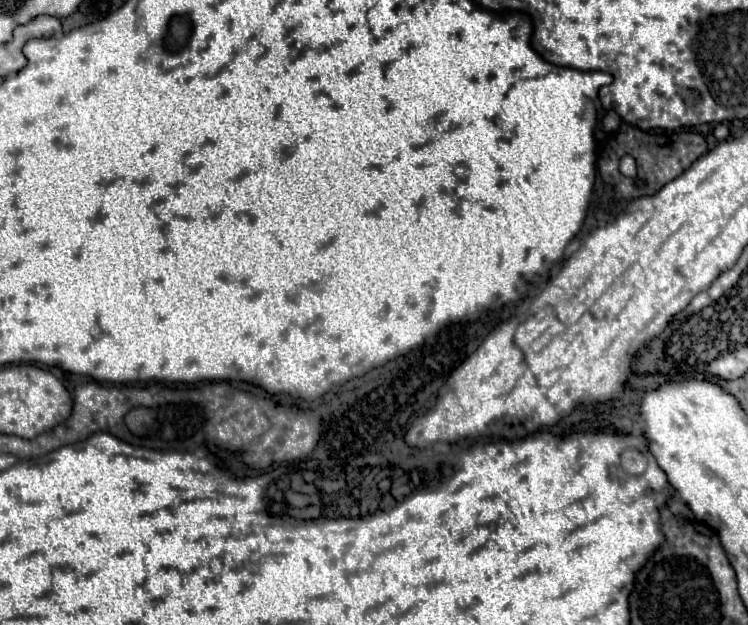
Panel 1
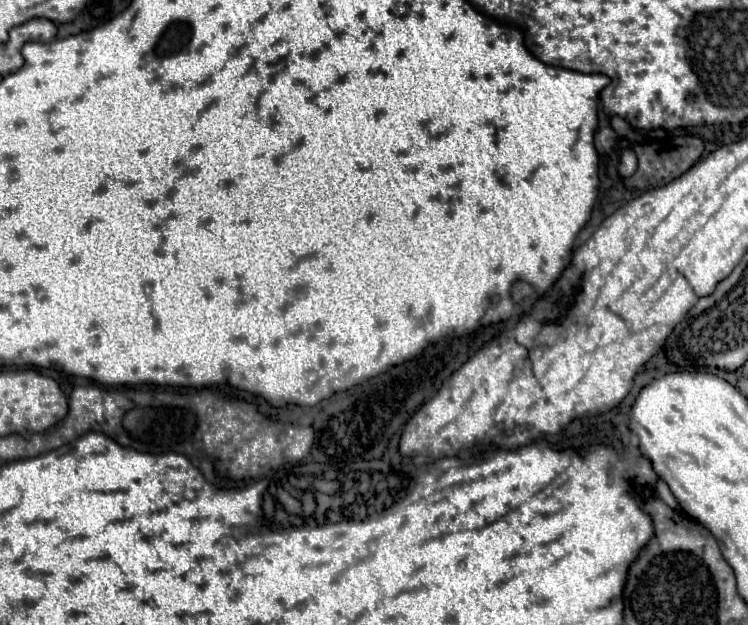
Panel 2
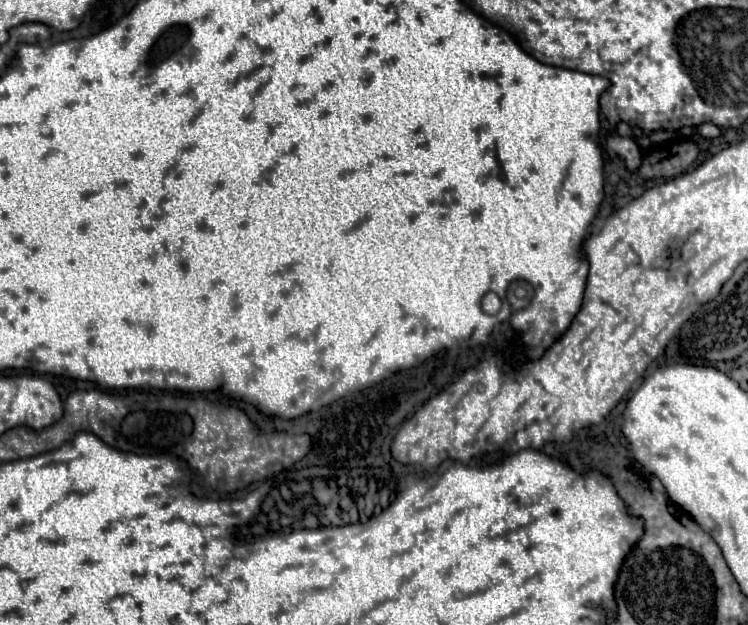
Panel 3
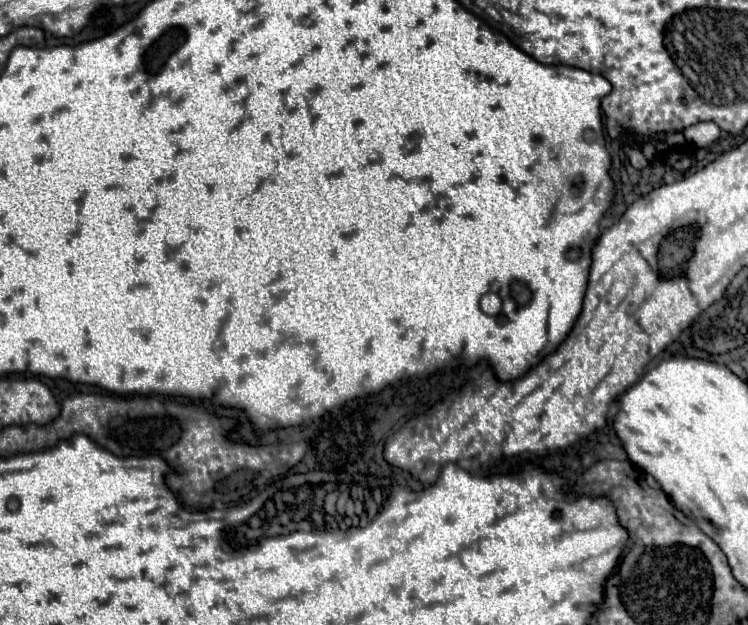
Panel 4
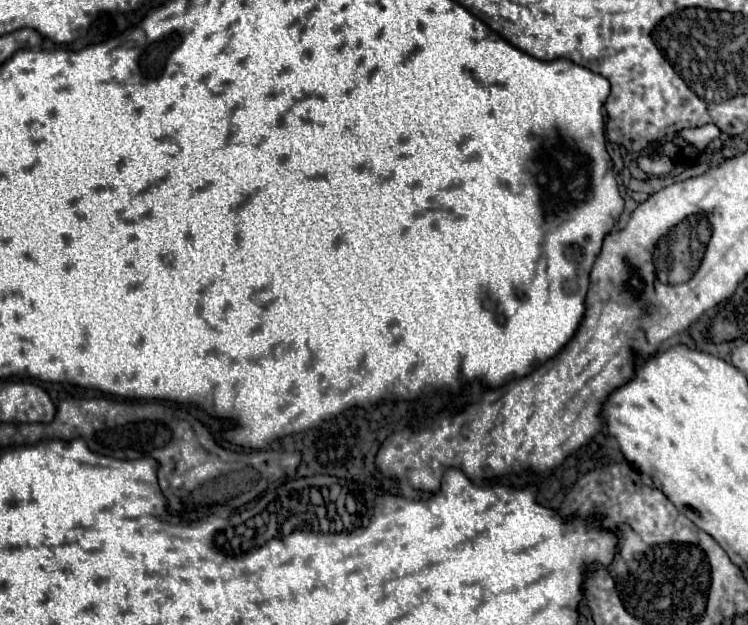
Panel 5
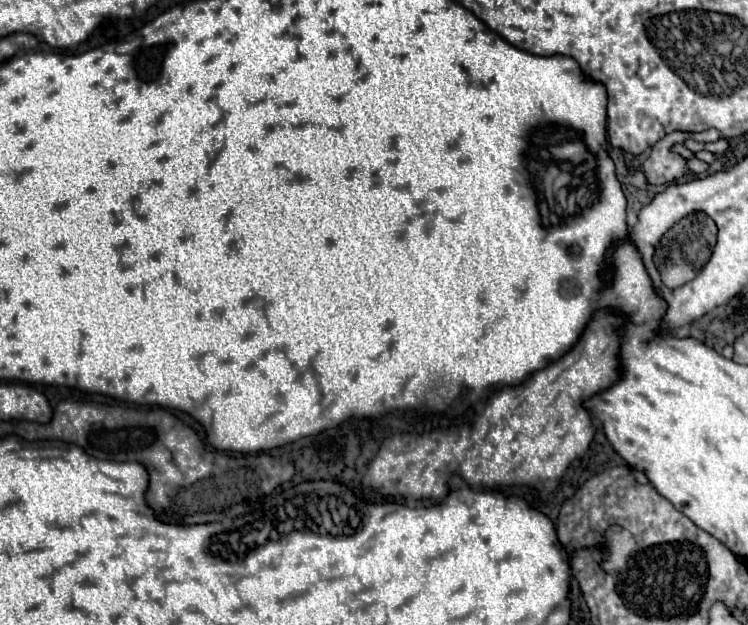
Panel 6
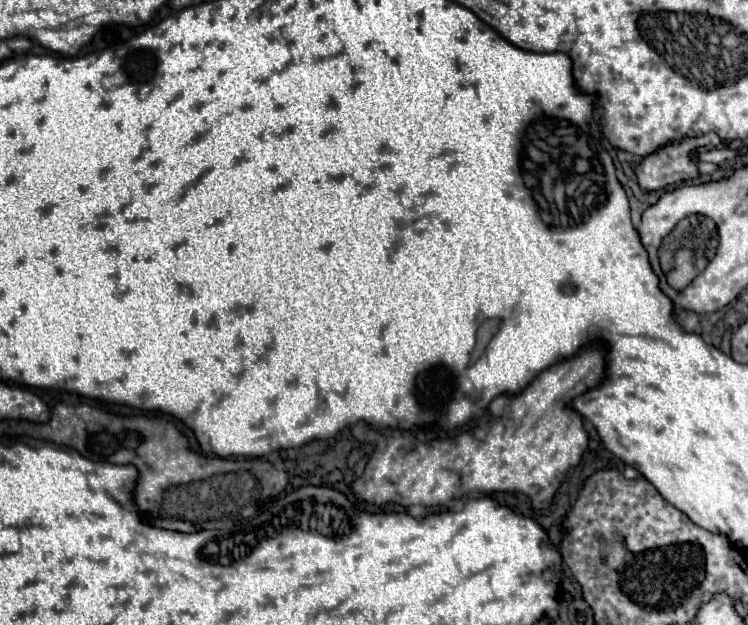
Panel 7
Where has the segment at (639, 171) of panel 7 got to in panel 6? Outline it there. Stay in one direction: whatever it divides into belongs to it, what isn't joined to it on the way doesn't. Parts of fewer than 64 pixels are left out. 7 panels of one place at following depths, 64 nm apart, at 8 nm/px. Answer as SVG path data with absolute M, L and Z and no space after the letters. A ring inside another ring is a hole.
M704 130L704 132L696 132L696 134L686 134L686 132L674 132L668 134L666 138L662 138L660 142L654 144L650 156L646 158L642 170L646 174L648 184L664 184L664 182L672 182L678 180L686 174L690 174L686 164L678 164L678 160L682 160L680 154L672 152L670 148L674 144L684 144L686 140L696 140L696 142L716 142L720 138L718 130Z

